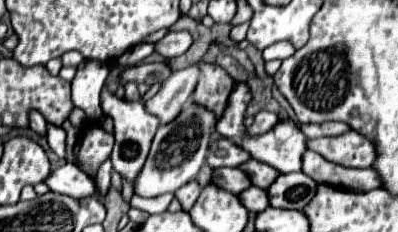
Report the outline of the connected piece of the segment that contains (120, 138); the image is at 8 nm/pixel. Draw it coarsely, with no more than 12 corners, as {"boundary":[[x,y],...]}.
{"boundary":[[107,89],[101,107],[115,123],[113,169],[131,185],[159,127],[143,103]]}

